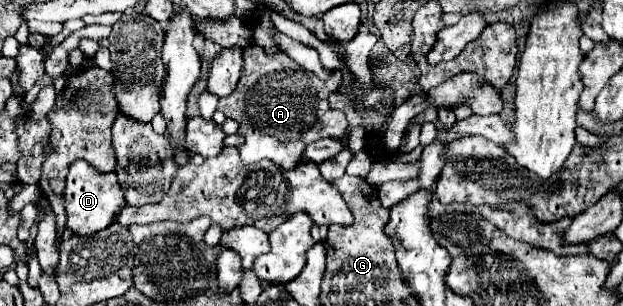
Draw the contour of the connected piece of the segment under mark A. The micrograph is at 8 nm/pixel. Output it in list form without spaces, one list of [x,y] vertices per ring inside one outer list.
[[[246,47],[244,49],[244,69],[242,69],[242,79],[238,81],[238,87],[234,89],[232,95],[220,99],[218,103],[218,111],[222,111],[228,119],[236,119],[240,123],[240,133],[246,137],[244,145],[240,147],[240,157],[242,157],[242,163],[244,165],[252,165],[252,163],[258,163],[262,159],[268,159],[272,163],[276,163],[278,167],[282,169],[292,169],[300,163],[302,159],[302,153],[306,149],[306,145],[310,141],[314,141],[316,137],[320,137],[320,131],[326,127],[328,129],[328,123],[322,121],[322,119],[344,119],[344,117],[338,117],[338,113],[342,111],[336,111],[332,107],[328,107],[328,95],[338,89],[340,85],[340,79],[342,79],[342,71],[336,69],[328,81],[322,81],[318,79],[314,73],[308,73],[304,71],[302,67],[298,67],[298,63],[294,63],[288,55],[280,53],[280,55],[266,55],[260,47]]]

